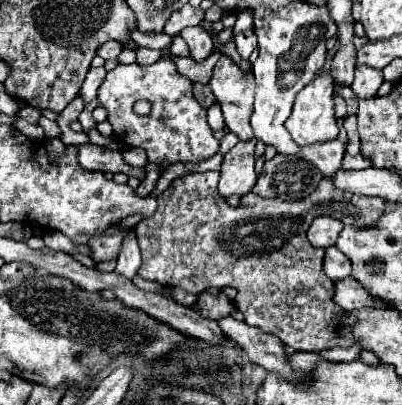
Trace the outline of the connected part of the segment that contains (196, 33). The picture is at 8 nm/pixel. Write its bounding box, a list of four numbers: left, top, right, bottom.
[181,25,213,61]

